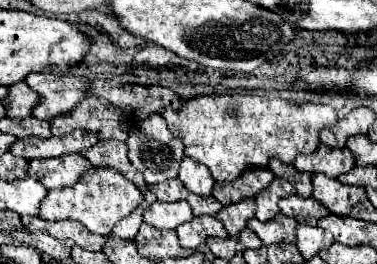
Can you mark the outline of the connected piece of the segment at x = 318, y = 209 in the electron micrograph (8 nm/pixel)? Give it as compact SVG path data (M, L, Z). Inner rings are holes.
M296 194L282 198L278 202L278 206L280 206L280 212L284 216L294 216L300 224L316 226L322 216L328 216L328 210L324 208L324 204L320 204L314 198L302 198L302 196L296 196Z

